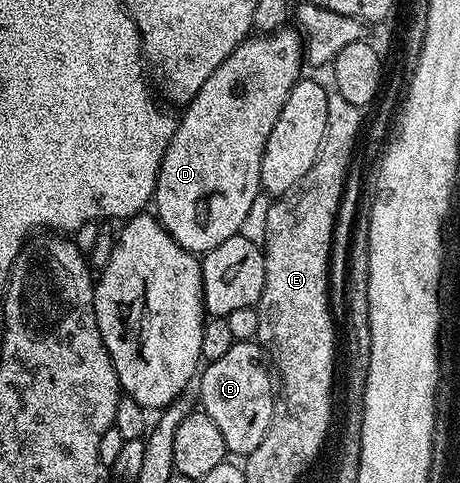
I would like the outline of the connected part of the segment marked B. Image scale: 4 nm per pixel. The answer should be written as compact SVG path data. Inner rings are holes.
M253 340L236 341L231 346L231 350L227 350L227 354L223 354L223 358L208 361L200 369L199 384L200 380L200 411L205 412L207 418L211 418L211 422L215 422L215 426L219 426L219 434L223 434L226 453L233 455L234 452L235 455L241 456L237 458L248 458L255 450L255 446L259 446L263 442L263 438L271 426L275 403L275 380L267 367L267 357L261 345Z

